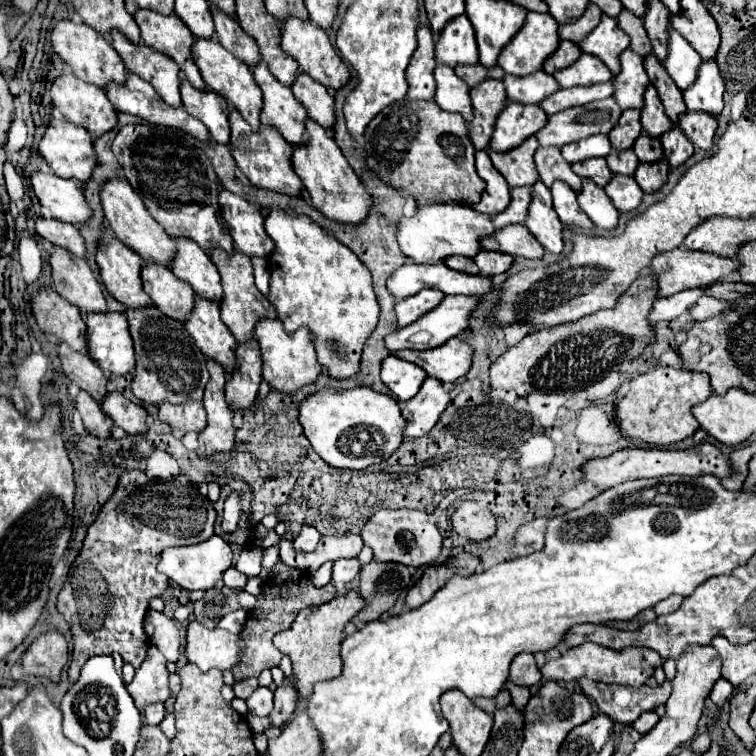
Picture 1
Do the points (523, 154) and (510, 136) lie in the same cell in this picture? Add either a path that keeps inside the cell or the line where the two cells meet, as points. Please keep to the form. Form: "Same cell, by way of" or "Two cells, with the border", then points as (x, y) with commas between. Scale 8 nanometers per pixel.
Two cells, with the border (488, 148), (492, 148), (497, 152), (510, 151), (510, 149), (521, 145), (528, 137), (534, 136)

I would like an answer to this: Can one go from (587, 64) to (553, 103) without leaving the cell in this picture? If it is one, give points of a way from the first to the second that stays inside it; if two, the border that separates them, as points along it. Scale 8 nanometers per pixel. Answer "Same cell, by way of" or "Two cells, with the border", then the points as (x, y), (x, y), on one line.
Two cells, with the border (559, 87), (570, 88), (575, 86), (592, 86), (610, 82)

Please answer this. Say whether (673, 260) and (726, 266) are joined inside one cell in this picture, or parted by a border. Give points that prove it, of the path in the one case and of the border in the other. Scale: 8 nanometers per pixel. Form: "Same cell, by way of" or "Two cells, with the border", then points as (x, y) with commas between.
Same cell, by way of (713, 272)

